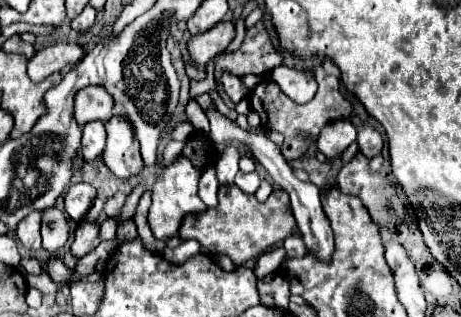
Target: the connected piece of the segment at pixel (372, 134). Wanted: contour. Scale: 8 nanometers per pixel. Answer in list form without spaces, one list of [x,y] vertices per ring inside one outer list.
[[[365,127],[359,131],[357,135],[357,145],[359,145],[359,151],[365,155],[365,157],[375,157],[381,153],[381,147],[383,147],[383,139],[381,135],[371,129],[371,127]]]

